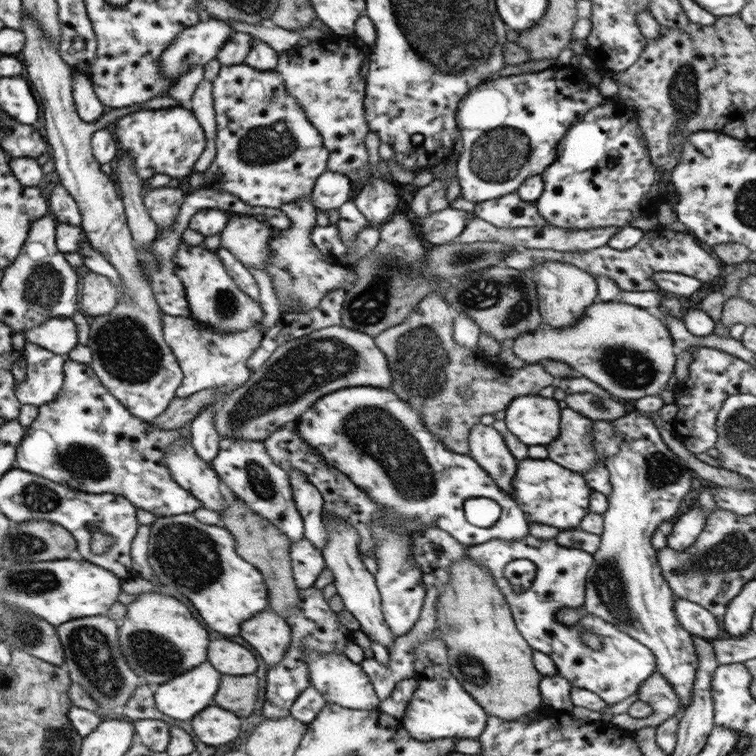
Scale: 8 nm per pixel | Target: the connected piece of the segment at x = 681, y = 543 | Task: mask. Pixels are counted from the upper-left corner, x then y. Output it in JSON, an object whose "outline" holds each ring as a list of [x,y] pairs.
{"outline":[[[700,504],[691,507],[673,524],[672,532],[667,536],[667,546],[677,551],[683,551],[694,544],[711,513],[705,511]]]}

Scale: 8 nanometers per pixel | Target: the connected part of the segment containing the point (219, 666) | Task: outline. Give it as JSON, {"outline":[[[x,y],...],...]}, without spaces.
{"outline":[[[214,640],[208,646],[208,662],[222,674],[248,676],[258,669],[256,658],[244,646],[230,640]]]}

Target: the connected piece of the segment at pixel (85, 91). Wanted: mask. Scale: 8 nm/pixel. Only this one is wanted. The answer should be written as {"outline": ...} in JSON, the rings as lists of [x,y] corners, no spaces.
{"outline":[[[72,67],[72,84],[74,85],[74,99],[78,106],[79,116],[84,121],[94,122],[107,111],[93,91],[93,84],[86,73]]]}

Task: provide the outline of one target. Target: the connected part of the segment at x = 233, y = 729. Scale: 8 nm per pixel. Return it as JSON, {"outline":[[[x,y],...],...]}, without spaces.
{"outline":[[[218,706],[204,708],[204,712],[192,720],[192,726],[194,734],[208,746],[228,744],[238,738],[242,730],[240,718]]]}

